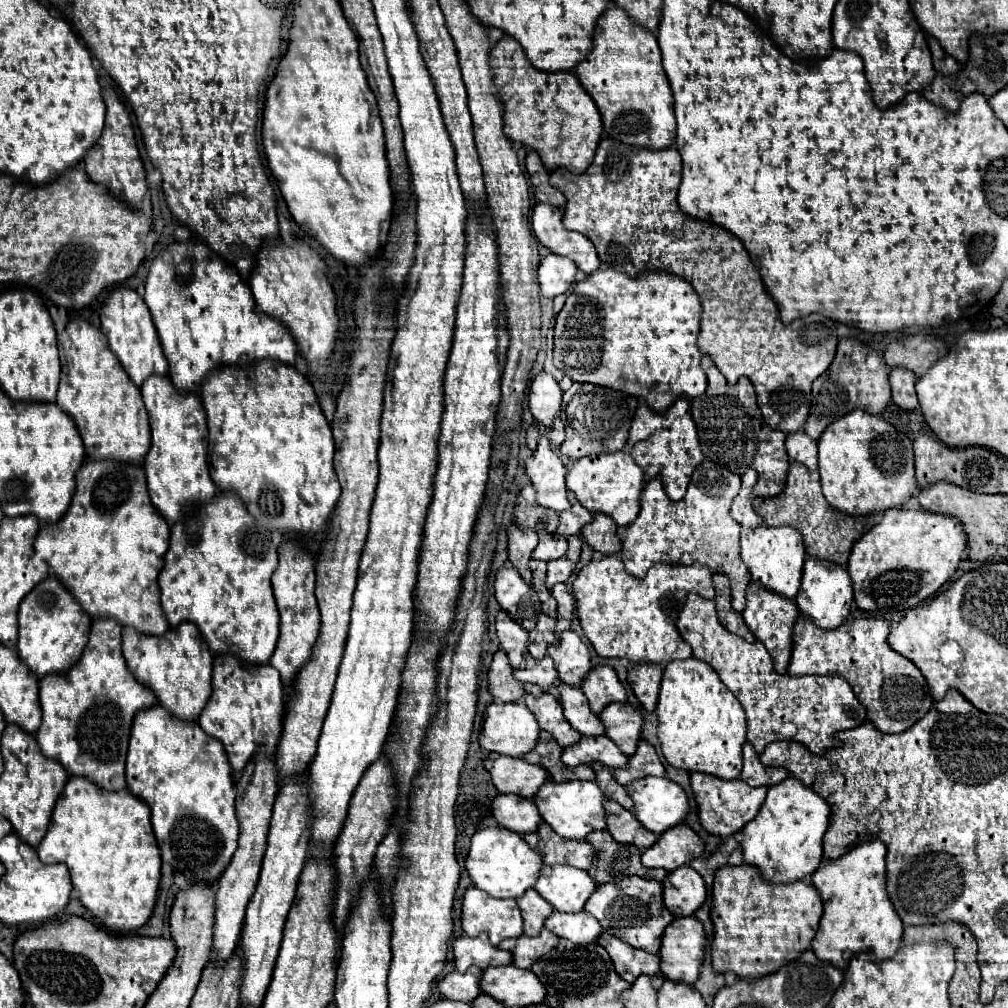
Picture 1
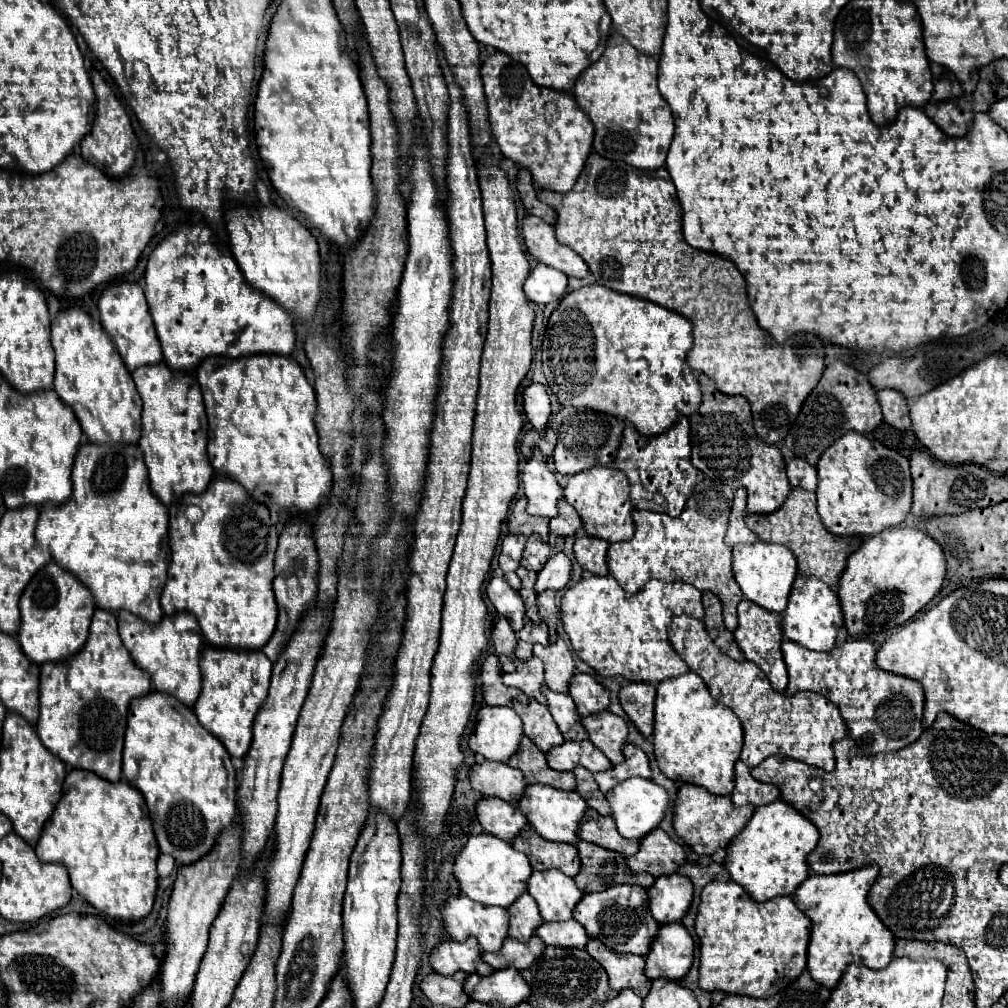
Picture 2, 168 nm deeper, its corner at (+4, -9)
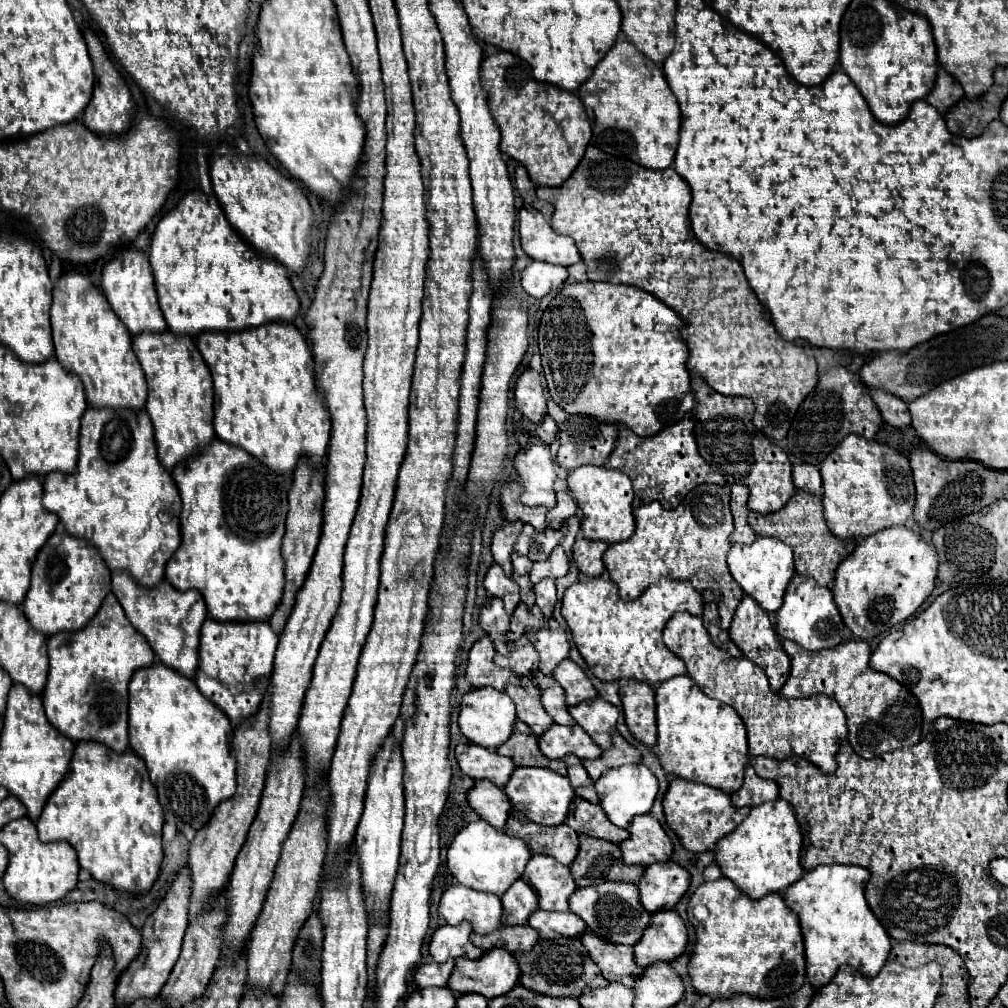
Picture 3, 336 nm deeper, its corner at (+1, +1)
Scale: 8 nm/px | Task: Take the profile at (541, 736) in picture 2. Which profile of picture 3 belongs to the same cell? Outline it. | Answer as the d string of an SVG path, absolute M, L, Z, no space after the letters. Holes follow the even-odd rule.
M508 684L506 694L514 700L518 718L522 722L526 722L534 730L536 736L542 736L554 724L554 720L550 718L550 714L544 710L544 706L540 702L540 690L534 684L530 684L530 686Z

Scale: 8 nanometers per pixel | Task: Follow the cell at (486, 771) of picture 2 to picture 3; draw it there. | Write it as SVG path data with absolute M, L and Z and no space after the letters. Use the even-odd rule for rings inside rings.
M458 744L456 746L456 760L460 770L474 780L490 780L496 786L504 788L514 774L516 766L512 758L500 756L496 750L480 748L476 744Z

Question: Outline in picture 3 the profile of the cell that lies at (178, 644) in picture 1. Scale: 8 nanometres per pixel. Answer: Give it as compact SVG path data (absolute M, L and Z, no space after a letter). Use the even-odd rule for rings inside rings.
M126 572L112 574L112 592L122 604L130 624L148 640L156 658L182 676L194 678L198 666L200 628L208 618L202 594L198 590L178 592L166 580L162 580L156 588L140 588Z

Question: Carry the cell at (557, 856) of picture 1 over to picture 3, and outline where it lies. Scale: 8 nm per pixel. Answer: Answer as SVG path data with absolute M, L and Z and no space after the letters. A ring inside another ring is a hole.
M520 810L510 812L506 834L522 838L532 854L554 856L564 866L570 866L578 854L578 834L570 826L540 826L530 822Z

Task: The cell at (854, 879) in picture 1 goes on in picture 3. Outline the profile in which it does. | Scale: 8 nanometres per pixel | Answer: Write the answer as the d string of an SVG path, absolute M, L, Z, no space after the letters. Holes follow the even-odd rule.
M828 864L806 872L784 892L786 904L792 906L800 918L808 982L816 988L826 986L842 964L848 964L866 976L876 976L886 964L892 940L866 904L864 882L868 882L868 878L870 874L862 866Z

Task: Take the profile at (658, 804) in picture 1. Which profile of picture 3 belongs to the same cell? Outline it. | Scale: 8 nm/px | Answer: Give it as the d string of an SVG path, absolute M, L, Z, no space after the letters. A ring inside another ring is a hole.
M628 764L608 770L600 780L596 780L596 792L600 796L600 806L606 816L618 828L626 828L634 816L648 814L658 796L658 778L644 764Z

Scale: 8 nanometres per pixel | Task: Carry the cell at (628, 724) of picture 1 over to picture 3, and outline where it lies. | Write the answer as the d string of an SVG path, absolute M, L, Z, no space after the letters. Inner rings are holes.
M594 698L594 700L586 700L580 702L578 706L570 708L572 718L590 734L590 738L602 748L602 750L610 750L612 748L612 738L610 732L618 722L618 708L602 698Z

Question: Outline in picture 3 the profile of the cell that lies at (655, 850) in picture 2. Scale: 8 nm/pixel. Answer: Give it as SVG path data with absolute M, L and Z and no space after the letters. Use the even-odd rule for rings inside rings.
M652 814L636 816L628 826L630 838L620 844L626 864L650 866L654 862L666 862L672 856L672 842L660 822Z

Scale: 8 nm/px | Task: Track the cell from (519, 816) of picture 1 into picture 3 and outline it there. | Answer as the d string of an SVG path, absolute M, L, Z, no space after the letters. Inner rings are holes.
M478 780L470 790L468 790L468 802L476 810L476 814L492 824L494 828L504 830L512 802L504 794L502 788L494 786L488 780Z

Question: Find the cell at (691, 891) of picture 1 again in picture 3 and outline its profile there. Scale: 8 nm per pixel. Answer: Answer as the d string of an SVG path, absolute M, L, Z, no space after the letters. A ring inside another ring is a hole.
M672 860L656 862L646 868L642 880L638 882L640 902L648 912L668 910L680 902L688 886L690 874L686 868Z

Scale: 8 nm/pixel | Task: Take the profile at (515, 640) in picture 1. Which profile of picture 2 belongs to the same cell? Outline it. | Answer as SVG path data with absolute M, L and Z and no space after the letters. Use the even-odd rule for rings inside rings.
M499 618L493 626L493 632L491 632L491 638L493 638L493 646L495 646L495 654L501 662L501 668L503 672L513 672L515 670L515 664L513 664L513 650L517 646L517 640L515 640L515 632L513 628L509 626L509 622L505 618Z

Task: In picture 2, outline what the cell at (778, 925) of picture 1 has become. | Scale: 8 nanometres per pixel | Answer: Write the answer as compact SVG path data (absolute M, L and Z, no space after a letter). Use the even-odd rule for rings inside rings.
M709 882L701 892L701 904L695 918L695 932L701 944L699 956L699 988L713 992L721 990L725 994L745 994L751 998L769 998L791 982L795 982L807 966L807 944L811 936L809 918L795 908L791 896L773 898L767 902L755 902L747 892L735 882Z

